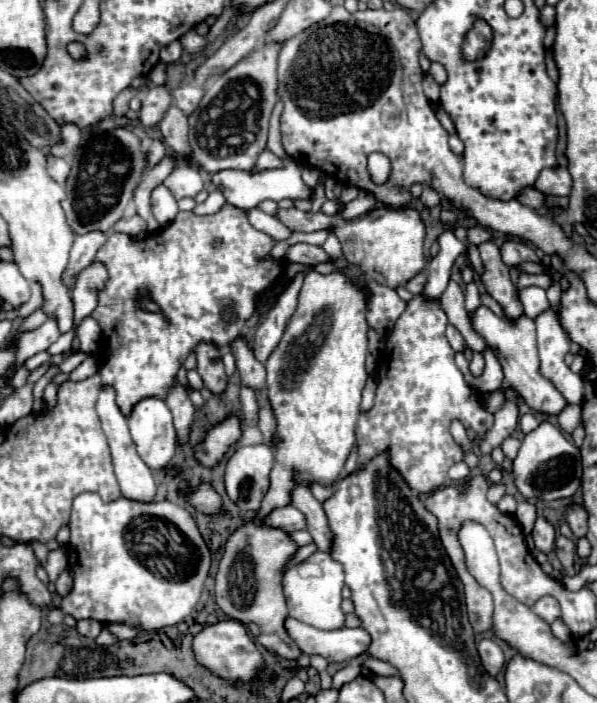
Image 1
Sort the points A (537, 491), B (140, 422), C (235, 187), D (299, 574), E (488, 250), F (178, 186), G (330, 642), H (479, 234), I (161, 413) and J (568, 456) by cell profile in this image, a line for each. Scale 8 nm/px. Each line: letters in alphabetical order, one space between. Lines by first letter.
A J
B I
C
D
E
F
G
H

